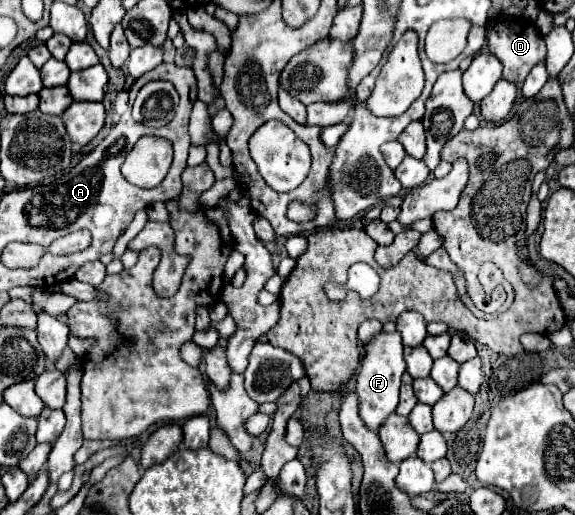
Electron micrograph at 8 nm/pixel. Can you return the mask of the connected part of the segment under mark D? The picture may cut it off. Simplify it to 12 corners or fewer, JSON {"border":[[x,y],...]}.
{"border":[[527,19],[487,23],[503,77],[523,83],[545,59],[545,41]]}

